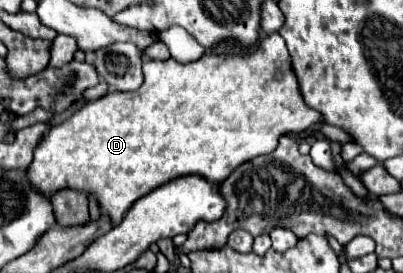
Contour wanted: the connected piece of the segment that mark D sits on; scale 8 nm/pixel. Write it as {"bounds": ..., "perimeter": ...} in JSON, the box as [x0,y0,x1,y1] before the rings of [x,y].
{"bounds":[27,33,321,227],"perimeter":[[[279,33],[265,35],[261,47],[245,55],[207,51],[193,63],[179,63],[173,57],[167,61],[145,57],[143,77],[145,81],[137,91],[109,91],[97,101],[87,101],[63,123],[49,127],[35,147],[33,161],[27,167],[27,181],[37,193],[51,197],[61,189],[75,189],[87,197],[93,195],[115,227],[131,205],[153,189],[185,175],[199,175],[211,183],[221,183],[233,169],[237,169],[237,165],[257,155],[271,153],[281,135],[305,131],[321,119],[299,95],[297,77]]]}

